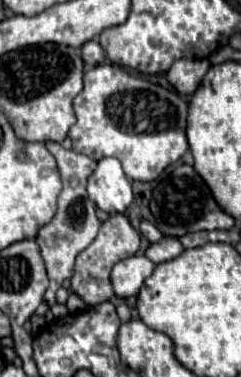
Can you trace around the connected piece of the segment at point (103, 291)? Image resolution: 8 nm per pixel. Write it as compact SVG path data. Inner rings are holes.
M124 214L110 216L110 220L102 222L96 240L78 256L74 274L70 278L70 292L76 292L90 306L110 300L114 296L110 286L110 270L114 268L116 262L134 256L138 248L140 248L140 234L130 226L128 218Z

